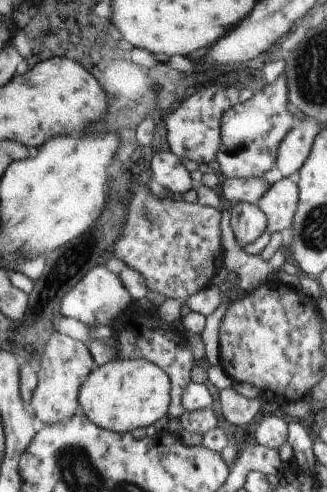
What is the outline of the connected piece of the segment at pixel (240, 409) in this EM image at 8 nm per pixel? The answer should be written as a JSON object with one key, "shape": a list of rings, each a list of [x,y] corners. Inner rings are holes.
{"shape":[[[234,386],[231,388],[225,388],[219,392],[220,395],[220,409],[222,410],[222,416],[230,423],[233,424],[249,424],[253,422],[253,418],[261,412],[260,400],[266,401],[263,397],[259,399],[250,399],[243,396]]]}

